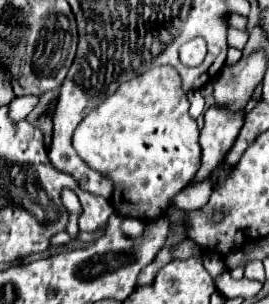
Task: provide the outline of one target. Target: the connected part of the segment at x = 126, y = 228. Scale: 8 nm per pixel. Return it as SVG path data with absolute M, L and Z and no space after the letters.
M125 218L125 220L121 222L121 232L123 232L123 236L127 236L127 238L139 238L139 236L143 234L143 230L145 230L145 222L143 222L143 220Z

